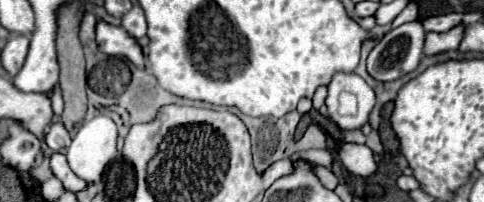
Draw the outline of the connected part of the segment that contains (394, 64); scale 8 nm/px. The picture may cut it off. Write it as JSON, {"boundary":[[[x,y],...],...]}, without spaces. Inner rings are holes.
{"boundary":[[[410,22],[390,30],[368,56],[368,74],[376,80],[388,82],[414,72],[422,58],[426,30],[422,24]]]}

